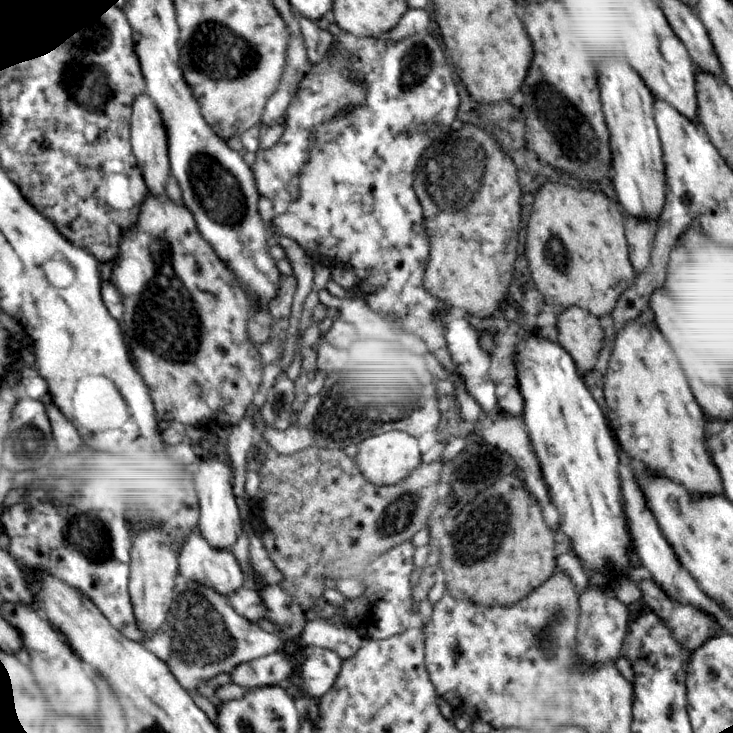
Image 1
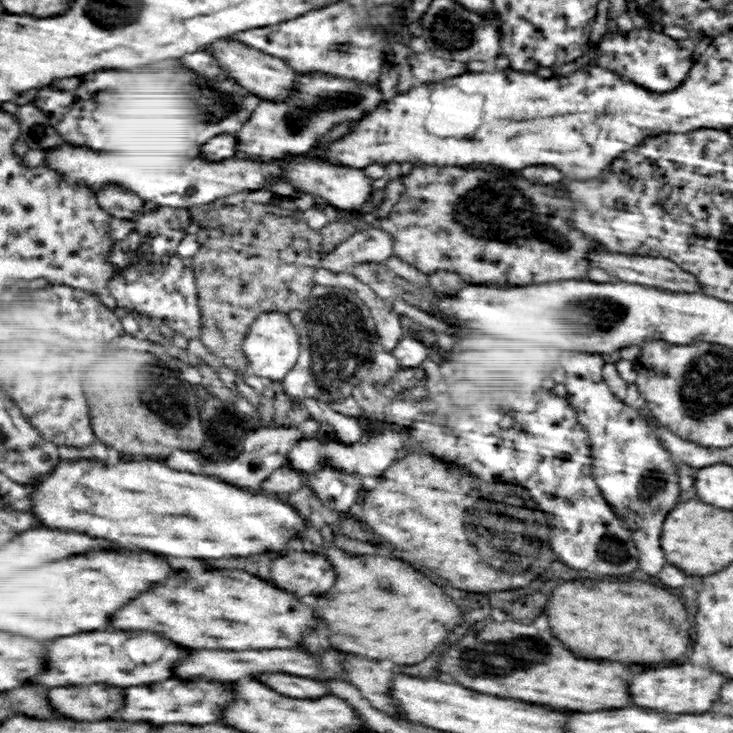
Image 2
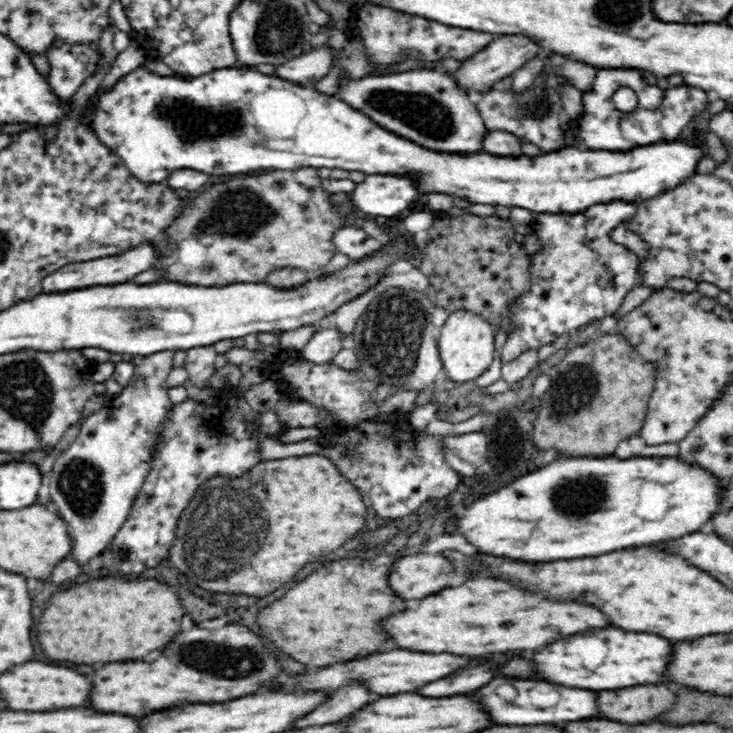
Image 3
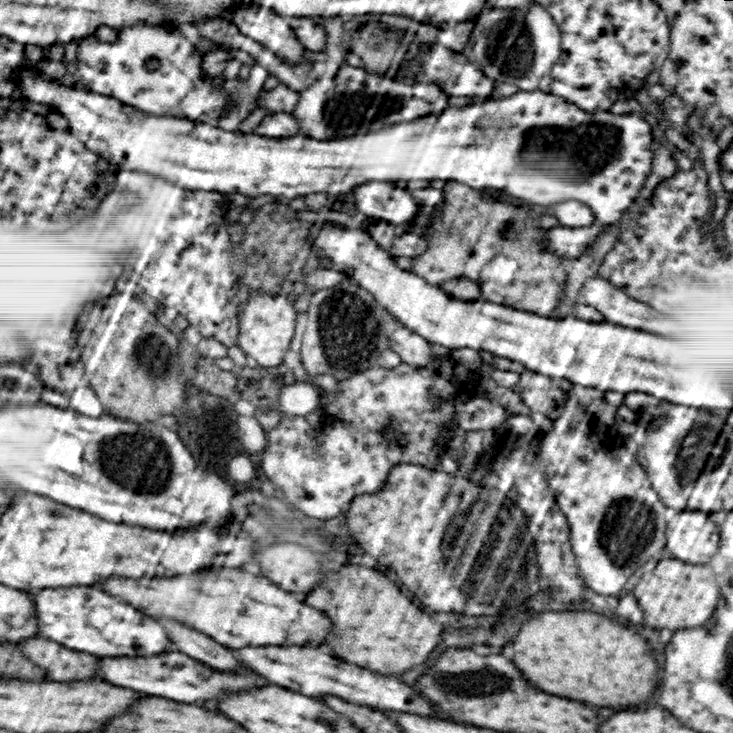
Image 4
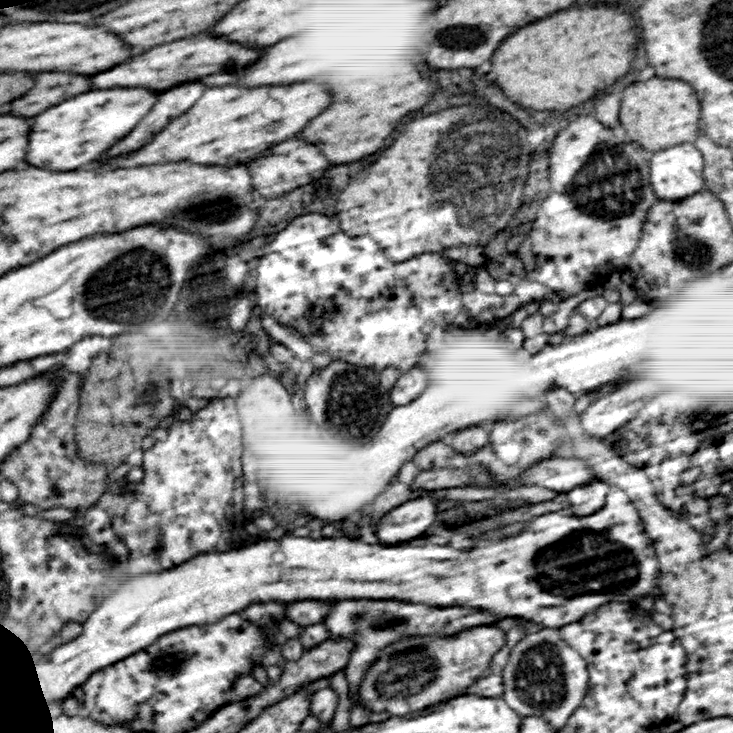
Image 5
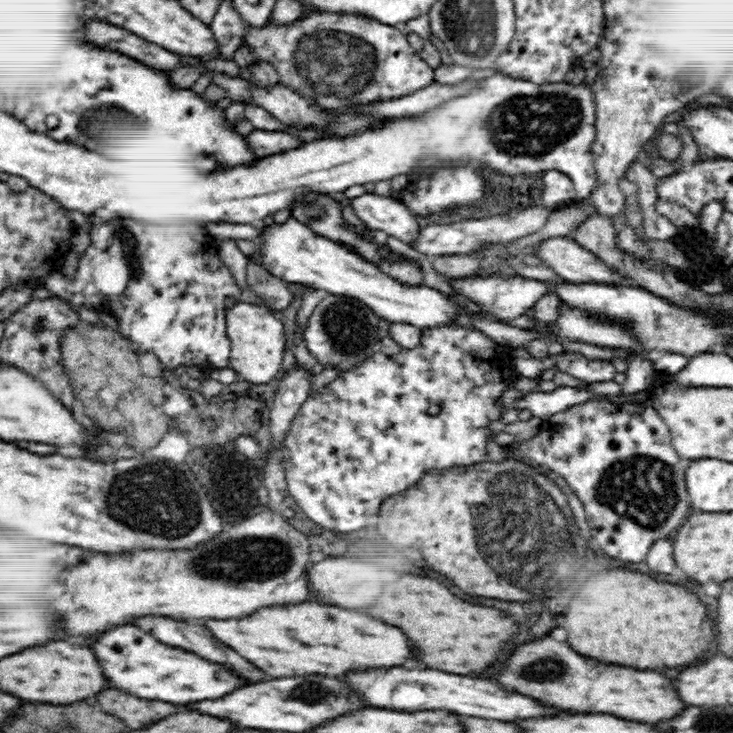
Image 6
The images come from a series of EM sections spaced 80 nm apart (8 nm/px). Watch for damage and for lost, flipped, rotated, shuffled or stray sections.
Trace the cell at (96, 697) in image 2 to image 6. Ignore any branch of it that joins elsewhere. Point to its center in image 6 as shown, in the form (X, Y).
(137, 713)

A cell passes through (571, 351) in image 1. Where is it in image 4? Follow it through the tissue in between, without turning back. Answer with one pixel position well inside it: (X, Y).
(294, 568)

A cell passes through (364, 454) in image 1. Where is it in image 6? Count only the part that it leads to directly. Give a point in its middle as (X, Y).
(257, 339)

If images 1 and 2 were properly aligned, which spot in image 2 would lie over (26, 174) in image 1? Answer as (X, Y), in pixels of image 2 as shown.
(692, 149)

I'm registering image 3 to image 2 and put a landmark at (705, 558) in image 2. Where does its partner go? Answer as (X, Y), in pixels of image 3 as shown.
(27, 558)

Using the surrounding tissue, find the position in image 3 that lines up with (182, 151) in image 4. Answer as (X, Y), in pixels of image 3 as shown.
(581, 182)

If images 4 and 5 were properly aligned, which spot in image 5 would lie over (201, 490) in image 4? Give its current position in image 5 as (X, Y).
(191, 257)

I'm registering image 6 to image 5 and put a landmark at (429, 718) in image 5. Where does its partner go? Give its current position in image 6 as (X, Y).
(347, 10)

